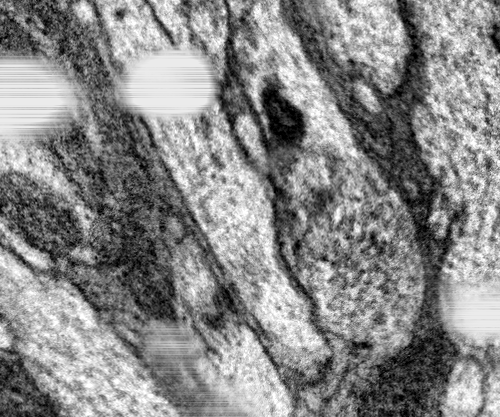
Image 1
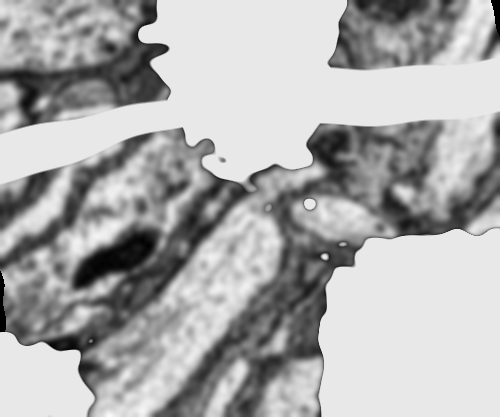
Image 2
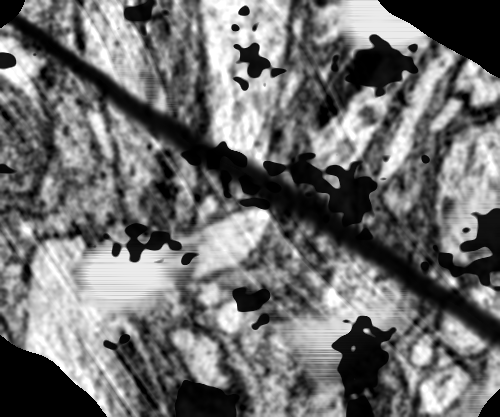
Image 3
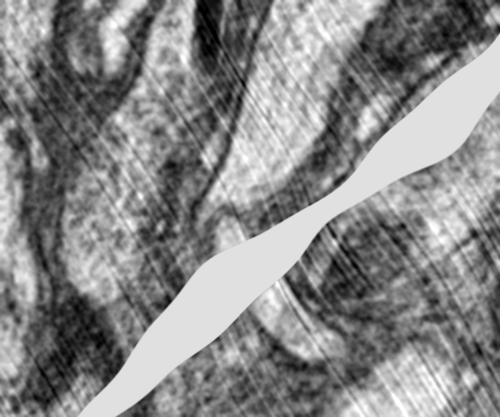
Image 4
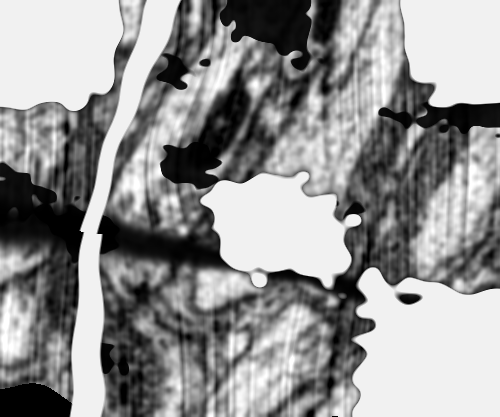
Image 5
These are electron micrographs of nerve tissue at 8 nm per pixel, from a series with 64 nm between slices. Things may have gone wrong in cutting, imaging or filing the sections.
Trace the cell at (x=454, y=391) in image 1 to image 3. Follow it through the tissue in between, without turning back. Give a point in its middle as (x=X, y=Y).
(x=443, y=388)

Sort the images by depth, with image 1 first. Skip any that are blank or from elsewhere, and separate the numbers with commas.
1, 5, 2, 4, 3

